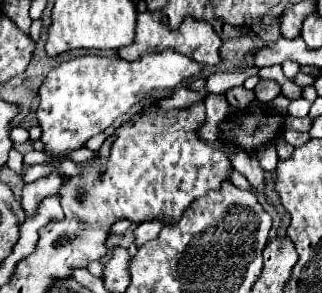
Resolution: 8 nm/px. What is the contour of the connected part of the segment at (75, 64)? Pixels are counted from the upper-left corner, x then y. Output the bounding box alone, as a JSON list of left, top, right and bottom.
[20,51,202,217]

